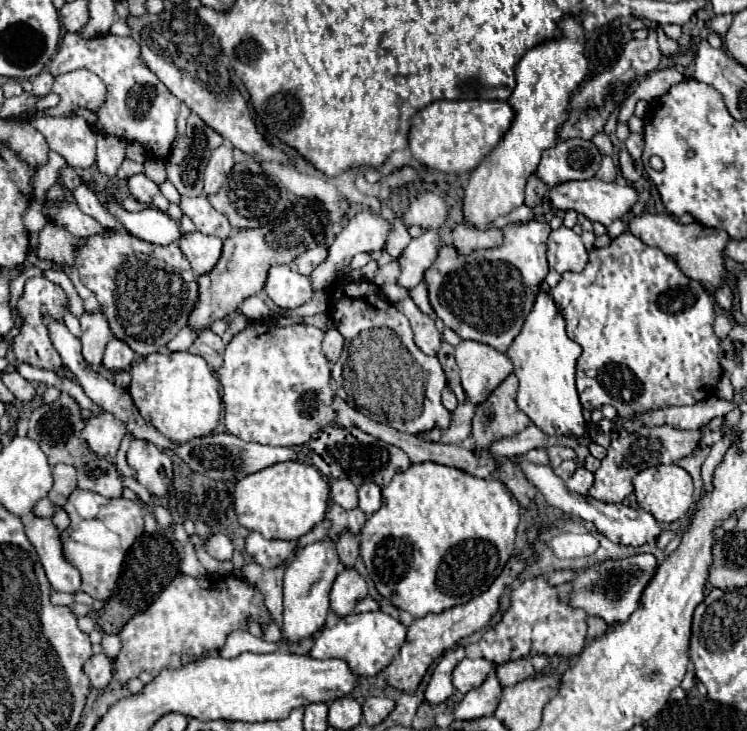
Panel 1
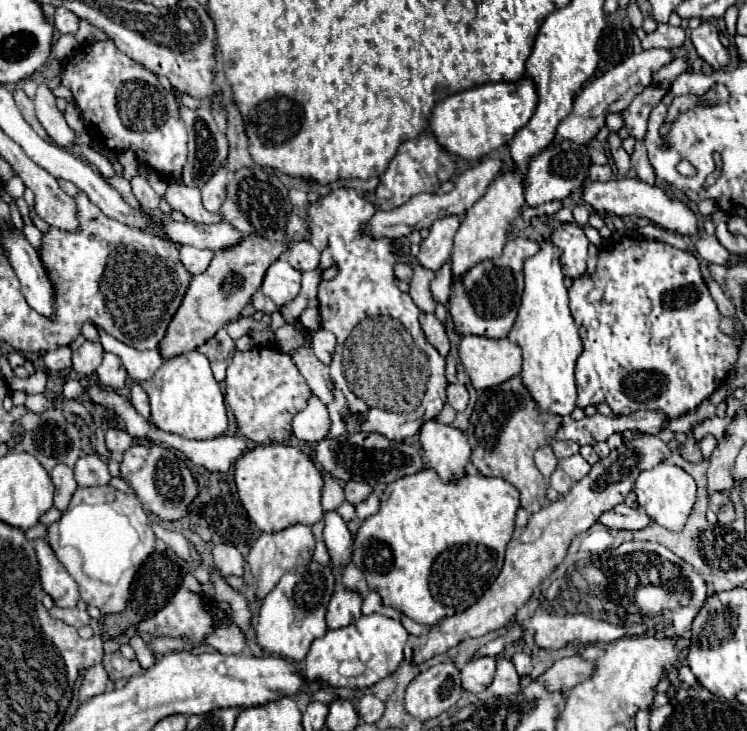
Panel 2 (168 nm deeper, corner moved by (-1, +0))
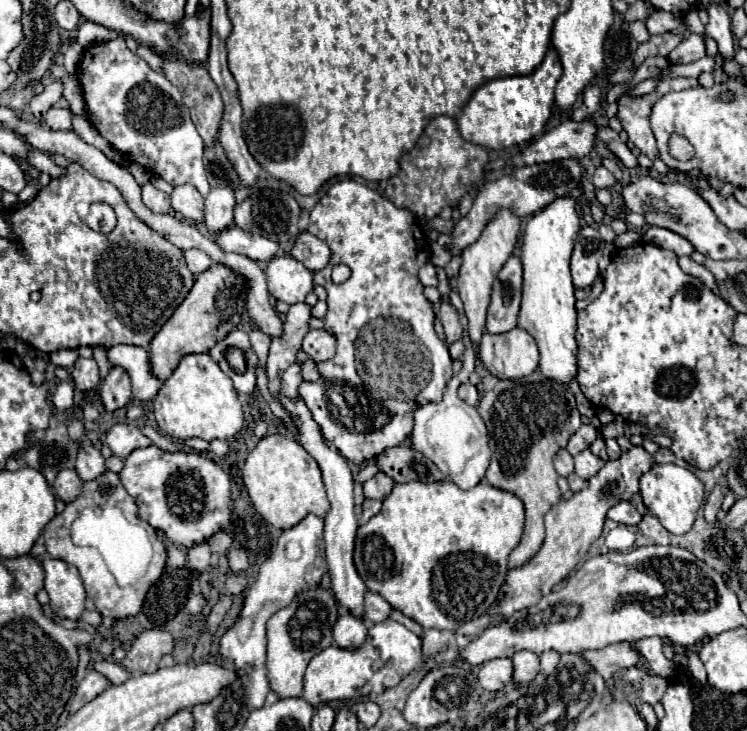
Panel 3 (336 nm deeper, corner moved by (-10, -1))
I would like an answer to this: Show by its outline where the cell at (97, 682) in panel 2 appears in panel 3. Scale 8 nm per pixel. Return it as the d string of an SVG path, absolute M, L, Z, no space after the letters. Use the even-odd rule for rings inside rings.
M90 670L90 672L86 674L86 678L84 678L84 680L78 684L78 688L76 688L76 694L74 694L72 702L70 702L70 712L78 712L84 704L88 704L90 700L94 700L94 698L96 698L100 692L104 692L108 686L110 686L110 682L108 682L102 674Z

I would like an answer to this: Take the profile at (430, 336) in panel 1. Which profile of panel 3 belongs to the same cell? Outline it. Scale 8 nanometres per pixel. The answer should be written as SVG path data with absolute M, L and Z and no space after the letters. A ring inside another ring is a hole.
M442 300L440 310L438 310L438 318L442 320L442 326L444 326L444 332L446 332L446 338L450 344L462 338L462 324L460 324L458 312L448 300Z

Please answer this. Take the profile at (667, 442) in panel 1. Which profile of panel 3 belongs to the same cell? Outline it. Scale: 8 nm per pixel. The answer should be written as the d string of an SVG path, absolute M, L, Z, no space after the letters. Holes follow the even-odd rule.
M632 446L618 460L608 460L600 468L600 472L588 480L588 486L584 490L552 506L550 512L546 514L546 540L540 552L522 568L508 572L506 584L502 586L500 592L500 604L492 606L490 614L502 614L504 618L508 618L516 610L524 610L538 604L540 598L546 596L554 584L564 580L576 568L576 564L586 556L590 544L602 534L606 512L614 504L622 500L630 500L638 492L640 476L648 472L652 466L654 466L652 456L642 446Z

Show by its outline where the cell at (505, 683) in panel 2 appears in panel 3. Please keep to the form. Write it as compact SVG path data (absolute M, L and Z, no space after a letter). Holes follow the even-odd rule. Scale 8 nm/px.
M520 650L512 656L514 660L514 682L530 682L540 672L540 656L528 650Z

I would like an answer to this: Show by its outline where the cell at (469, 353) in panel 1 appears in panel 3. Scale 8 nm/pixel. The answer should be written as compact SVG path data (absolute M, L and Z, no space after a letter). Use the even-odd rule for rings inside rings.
M520 326L512 332L488 334L484 332L480 342L480 360L496 378L524 378L538 368L538 346L534 338Z

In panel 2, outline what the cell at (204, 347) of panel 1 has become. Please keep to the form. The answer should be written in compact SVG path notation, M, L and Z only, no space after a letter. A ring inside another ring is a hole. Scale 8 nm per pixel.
M219 329L207 343L203 343L197 351L201 351L209 363L211 363L211 369L213 369L213 375L217 381L223 381L225 379L225 369L227 365L231 363L231 357L235 353L235 343L233 339L227 335L225 329Z

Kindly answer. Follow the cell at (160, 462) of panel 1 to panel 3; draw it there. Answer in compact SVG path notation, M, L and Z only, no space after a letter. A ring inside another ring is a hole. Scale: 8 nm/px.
M156 446L138 448L124 460L120 480L122 480L124 488L128 490L128 494L138 504L138 516L142 520L146 520L148 524L152 524L152 528L162 530L172 544L184 546L186 550L210 540L218 530L224 530L232 524L232 494L230 494L232 480L230 480L230 474L206 456L200 456L194 452L172 454L172 452L164 452Z

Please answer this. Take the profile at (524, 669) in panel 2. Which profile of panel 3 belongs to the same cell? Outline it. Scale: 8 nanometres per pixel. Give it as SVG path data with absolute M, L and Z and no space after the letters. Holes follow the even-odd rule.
M544 652L544 654L540 656L540 662L542 662L542 672L544 672L546 676L550 676L550 674L556 670L558 660L560 660L560 654L558 654L558 652Z

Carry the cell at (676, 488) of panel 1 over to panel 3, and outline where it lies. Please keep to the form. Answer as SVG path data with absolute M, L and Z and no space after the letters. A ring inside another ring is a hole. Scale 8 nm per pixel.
M654 464L650 472L640 478L640 494L646 508L660 520L660 524L672 534L684 534L692 528L696 512L704 500L704 484L678 464Z

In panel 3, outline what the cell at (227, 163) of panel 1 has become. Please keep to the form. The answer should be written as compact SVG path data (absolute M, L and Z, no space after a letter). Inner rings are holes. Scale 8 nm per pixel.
M212 188L206 196L204 228L210 234L220 234L234 226L234 192L232 188Z

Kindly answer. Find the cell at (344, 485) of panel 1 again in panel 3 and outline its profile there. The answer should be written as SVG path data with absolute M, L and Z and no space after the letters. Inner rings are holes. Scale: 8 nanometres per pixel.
M378 472L370 480L364 482L364 496L374 500L384 500L394 488L394 480L390 476L384 476L384 472Z

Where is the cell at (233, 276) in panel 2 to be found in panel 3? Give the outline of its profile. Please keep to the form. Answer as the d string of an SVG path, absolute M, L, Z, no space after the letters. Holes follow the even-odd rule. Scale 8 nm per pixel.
M212 264L196 278L192 292L188 292L180 308L176 308L176 312L168 318L168 324L164 324L164 328L160 328L160 332L152 338L152 344L148 348L152 374L164 382L186 354L210 352L216 342L224 340L228 332L236 330L240 316L244 314L244 306L246 280L236 276L230 268L222 264Z

